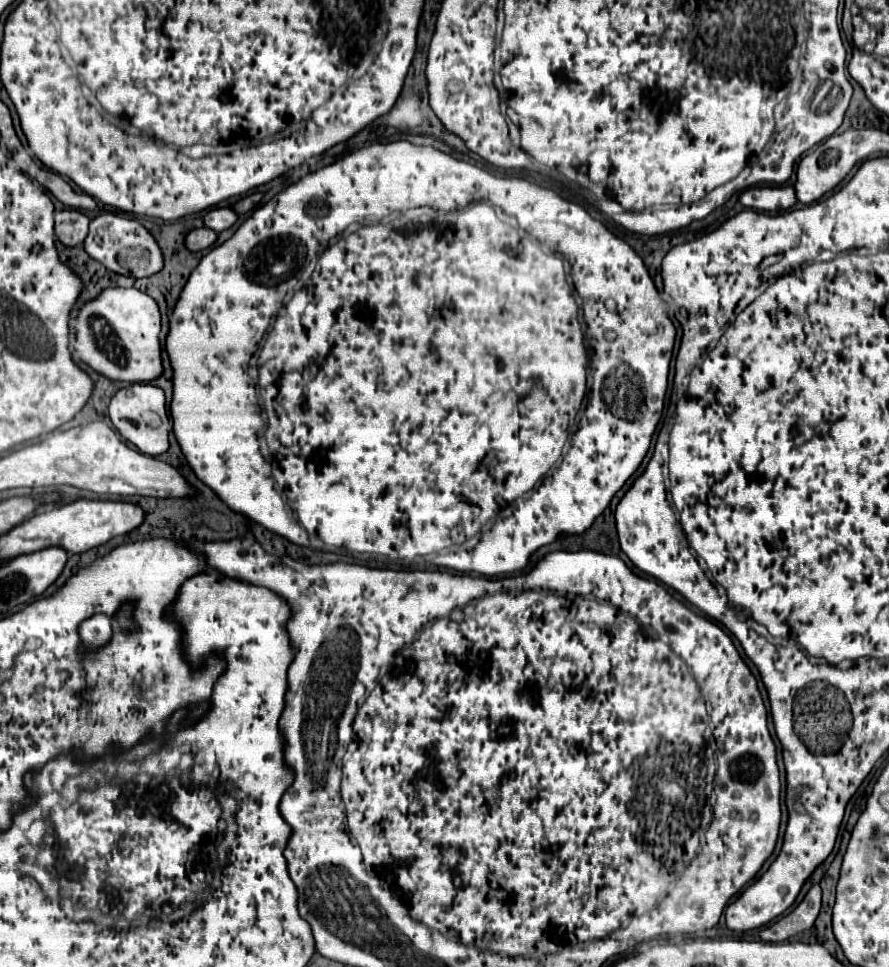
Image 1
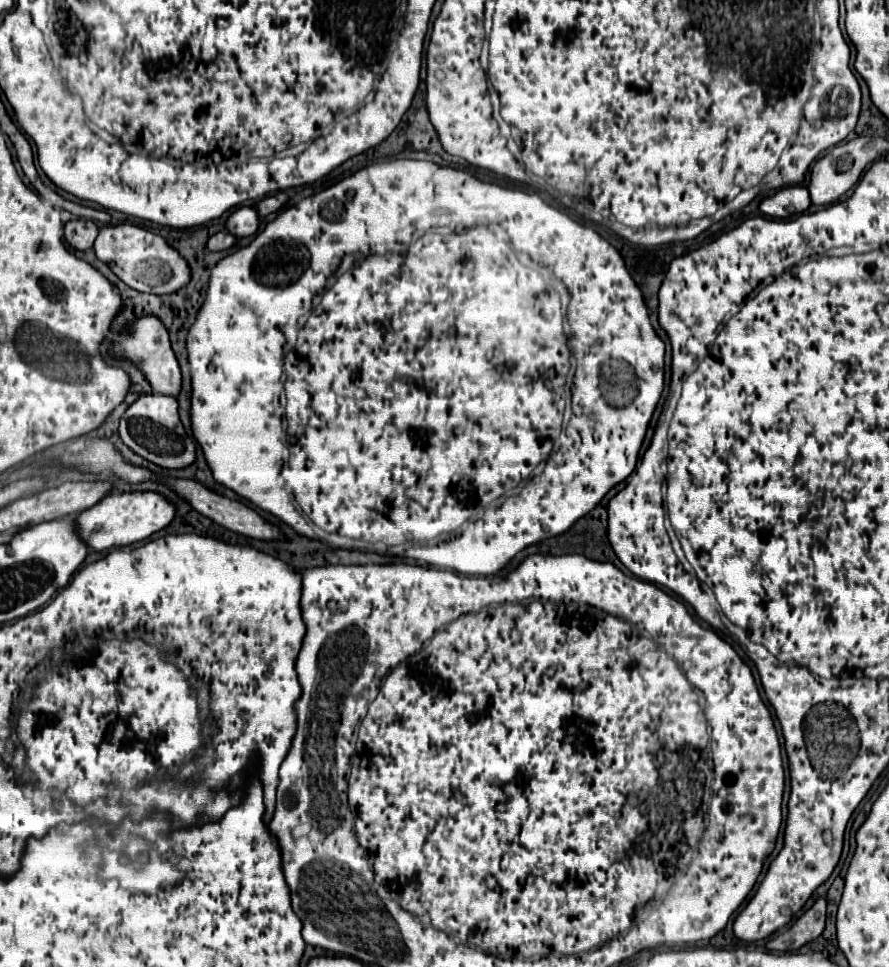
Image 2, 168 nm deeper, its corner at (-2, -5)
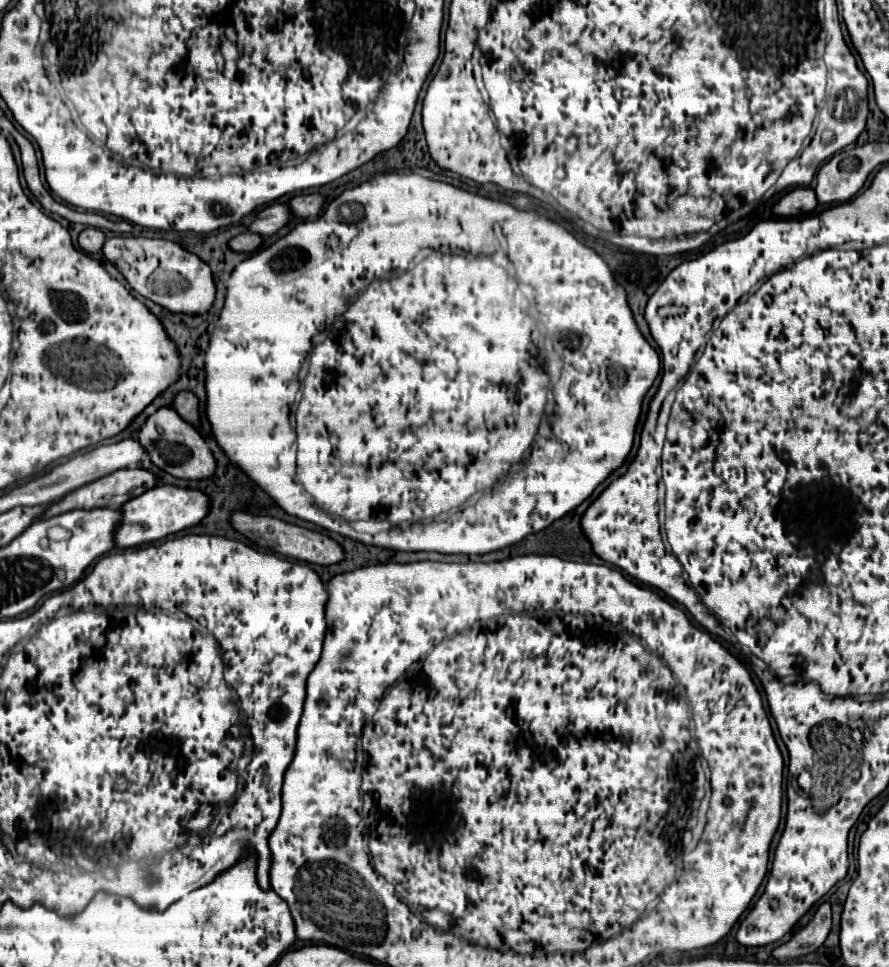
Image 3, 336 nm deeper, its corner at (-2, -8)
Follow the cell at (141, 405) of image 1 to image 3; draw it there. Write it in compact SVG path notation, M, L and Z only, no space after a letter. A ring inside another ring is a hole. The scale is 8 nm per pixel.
M172 406L160 408L152 416L148 416L146 424L142 426L142 430L138 434L134 434L134 438L146 446L148 458L160 470L164 470L176 478L202 480L202 478L210 478L210 474L214 474L214 470L216 470L216 460L214 460L212 450L208 448L206 440L200 436L200 432L192 424L182 420Z

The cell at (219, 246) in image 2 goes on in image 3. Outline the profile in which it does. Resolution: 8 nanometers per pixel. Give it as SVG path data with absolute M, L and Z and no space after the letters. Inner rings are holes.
M248 232L248 234L240 234L240 236L232 238L230 248L236 250L236 252L254 252L262 246L262 242L264 242L264 238L260 234Z

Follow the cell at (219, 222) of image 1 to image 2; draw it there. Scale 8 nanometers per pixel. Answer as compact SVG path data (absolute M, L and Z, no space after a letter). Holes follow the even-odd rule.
M240 207L230 213L226 221L226 231L236 237L254 235L258 229L258 213L254 207Z

